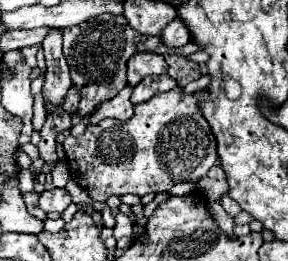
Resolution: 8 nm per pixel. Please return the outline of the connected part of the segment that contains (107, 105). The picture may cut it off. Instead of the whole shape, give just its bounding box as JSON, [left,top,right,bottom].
[89,84,133,124]

